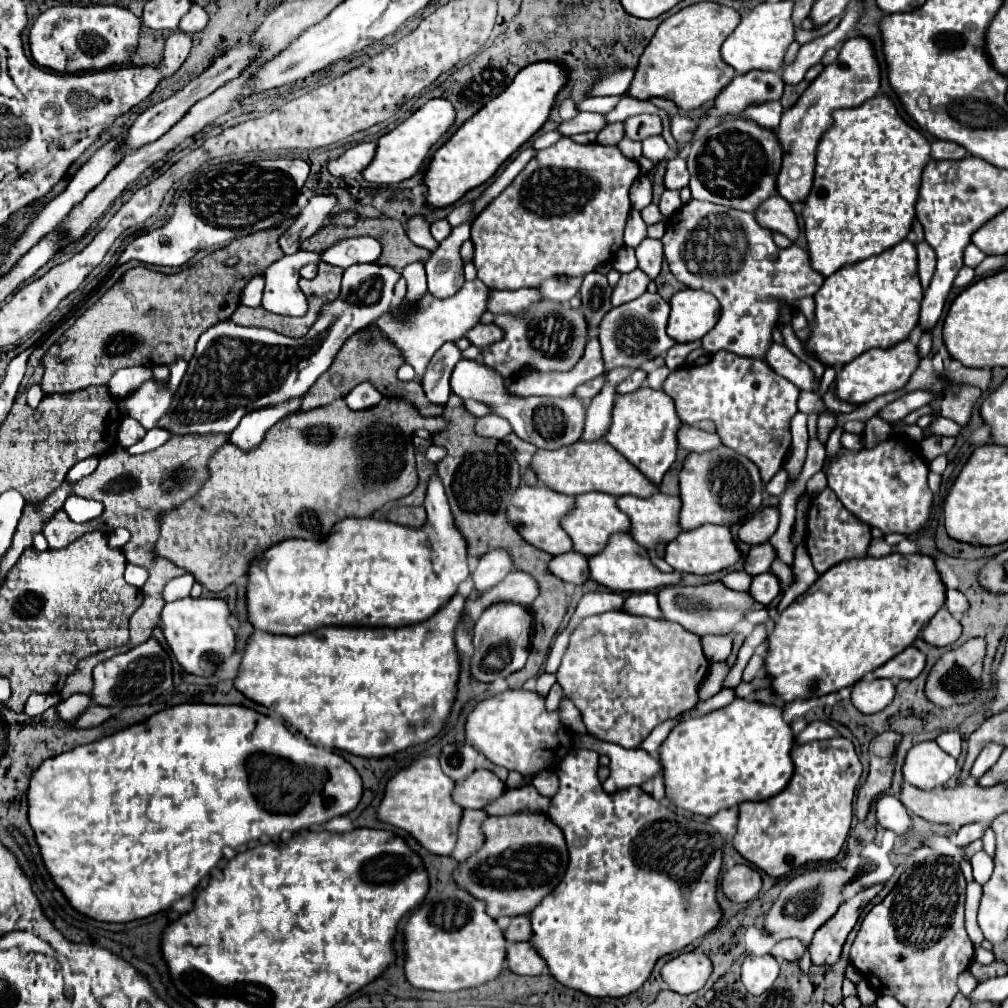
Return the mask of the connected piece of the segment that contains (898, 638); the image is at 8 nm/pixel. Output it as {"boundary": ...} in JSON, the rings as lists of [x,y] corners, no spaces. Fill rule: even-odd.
{"boundary":[[[889,554],[883,558],[853,558],[833,566],[779,614],[773,632],[767,636],[767,656],[763,674],[769,676],[769,688],[785,702],[811,700],[841,688],[853,686],[867,672],[873,672],[893,656],[913,644],[921,628],[945,604],[945,586],[939,580],[933,558],[923,554]]]}

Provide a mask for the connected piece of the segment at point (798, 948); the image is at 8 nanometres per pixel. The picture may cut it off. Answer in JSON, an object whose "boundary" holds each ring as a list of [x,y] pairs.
{"boundary":[[[789,938],[789,940],[777,942],[773,946],[773,950],[771,950],[771,956],[775,956],[777,960],[789,960],[789,962],[793,962],[793,960],[799,960],[803,956],[803,952],[805,952],[805,946],[799,940]]]}

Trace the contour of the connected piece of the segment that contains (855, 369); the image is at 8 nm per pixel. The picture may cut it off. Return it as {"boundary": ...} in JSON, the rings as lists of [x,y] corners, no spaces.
{"boundary":[[[903,340],[901,344],[897,344],[897,348],[889,348],[889,352],[881,352],[881,348],[877,348],[873,352],[865,352],[865,356],[857,356],[857,360],[849,362],[845,368],[839,370],[833,390],[839,400],[849,402],[853,406],[861,406],[881,394],[901,390],[909,382],[917,366],[919,366],[917,346],[913,346],[909,340]]]}

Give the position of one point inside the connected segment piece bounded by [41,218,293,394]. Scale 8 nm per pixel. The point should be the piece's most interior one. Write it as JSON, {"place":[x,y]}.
{"place":[146,318]}

